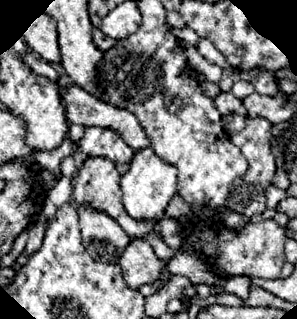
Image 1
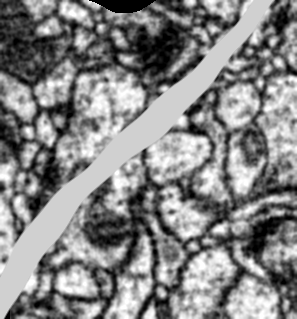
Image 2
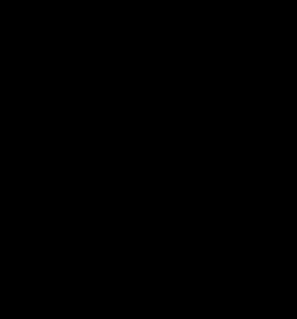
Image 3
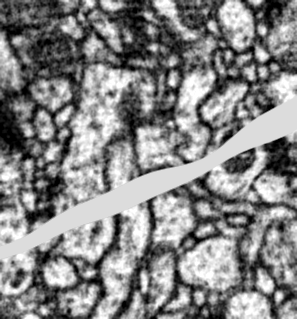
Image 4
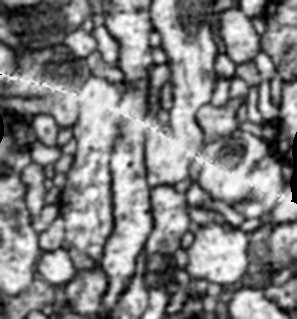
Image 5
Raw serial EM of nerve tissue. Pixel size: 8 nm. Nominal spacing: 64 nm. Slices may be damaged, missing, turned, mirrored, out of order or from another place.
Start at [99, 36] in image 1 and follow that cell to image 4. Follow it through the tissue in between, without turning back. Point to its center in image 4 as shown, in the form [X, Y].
[87, 273]

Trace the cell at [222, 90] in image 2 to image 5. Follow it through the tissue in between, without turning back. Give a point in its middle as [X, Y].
[217, 122]

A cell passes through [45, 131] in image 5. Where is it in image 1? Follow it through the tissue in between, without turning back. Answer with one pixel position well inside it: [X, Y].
[225, 103]

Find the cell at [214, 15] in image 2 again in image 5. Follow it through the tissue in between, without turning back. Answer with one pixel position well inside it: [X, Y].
[238, 32]

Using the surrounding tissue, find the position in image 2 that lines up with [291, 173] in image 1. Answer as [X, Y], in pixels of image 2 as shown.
[50, 36]

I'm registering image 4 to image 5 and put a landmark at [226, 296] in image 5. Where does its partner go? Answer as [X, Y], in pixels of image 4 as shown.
[226, 303]

